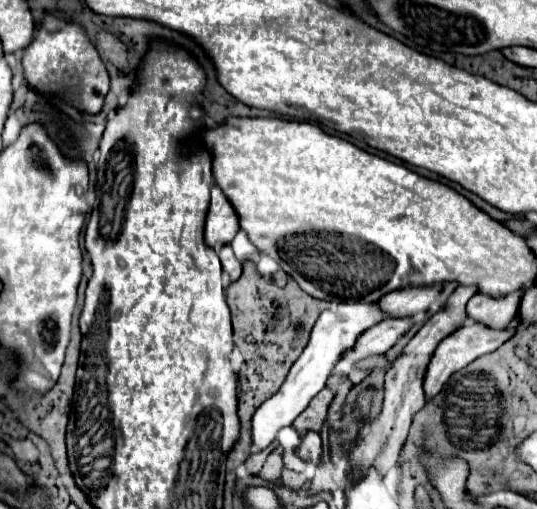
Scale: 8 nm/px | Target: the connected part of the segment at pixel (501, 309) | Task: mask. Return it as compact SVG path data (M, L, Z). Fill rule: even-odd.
M520 294L504 296L504 298L490 298L490 296L472 296L466 304L466 312L470 320L480 324L488 324L488 328L506 328L508 320L516 316L516 308L520 302Z

